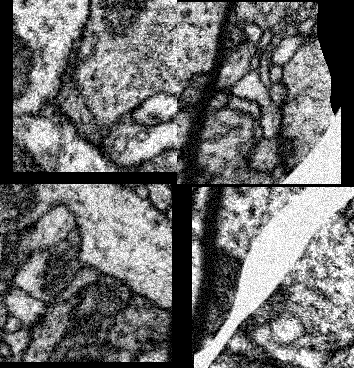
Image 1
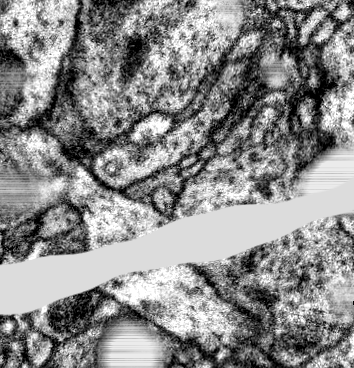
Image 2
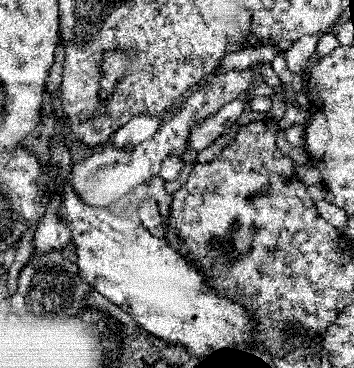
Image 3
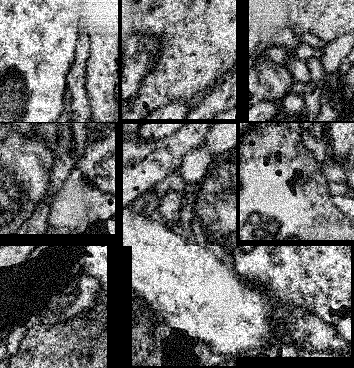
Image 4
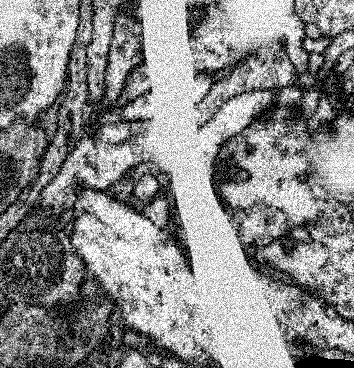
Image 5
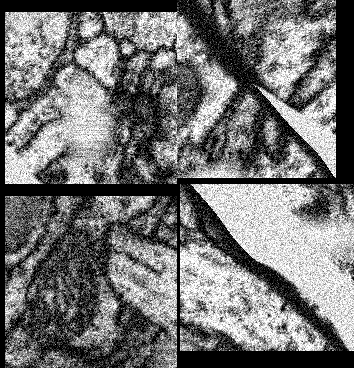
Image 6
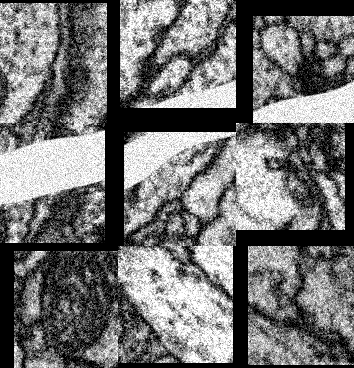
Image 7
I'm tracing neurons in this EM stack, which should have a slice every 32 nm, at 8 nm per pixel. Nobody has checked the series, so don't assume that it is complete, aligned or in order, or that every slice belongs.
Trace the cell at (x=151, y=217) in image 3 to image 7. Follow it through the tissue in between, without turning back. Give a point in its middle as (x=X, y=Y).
(x=176, y=230)

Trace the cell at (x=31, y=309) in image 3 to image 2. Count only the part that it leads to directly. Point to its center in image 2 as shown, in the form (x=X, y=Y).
(x=65, y=307)

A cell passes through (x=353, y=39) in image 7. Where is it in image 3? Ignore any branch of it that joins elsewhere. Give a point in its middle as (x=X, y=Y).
(x=302, y=49)

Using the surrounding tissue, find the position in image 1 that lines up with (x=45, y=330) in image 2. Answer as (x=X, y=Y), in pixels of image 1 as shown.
(x=30, y=292)

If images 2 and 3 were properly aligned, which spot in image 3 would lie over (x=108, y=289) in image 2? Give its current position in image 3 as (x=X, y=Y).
(x=89, y=280)

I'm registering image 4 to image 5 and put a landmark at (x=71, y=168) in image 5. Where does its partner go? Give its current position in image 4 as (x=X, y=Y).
(x=80, y=179)

